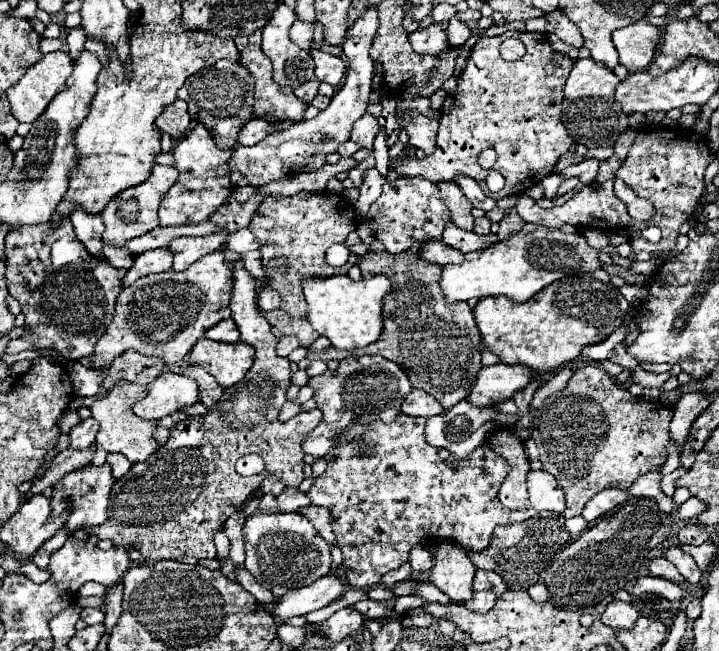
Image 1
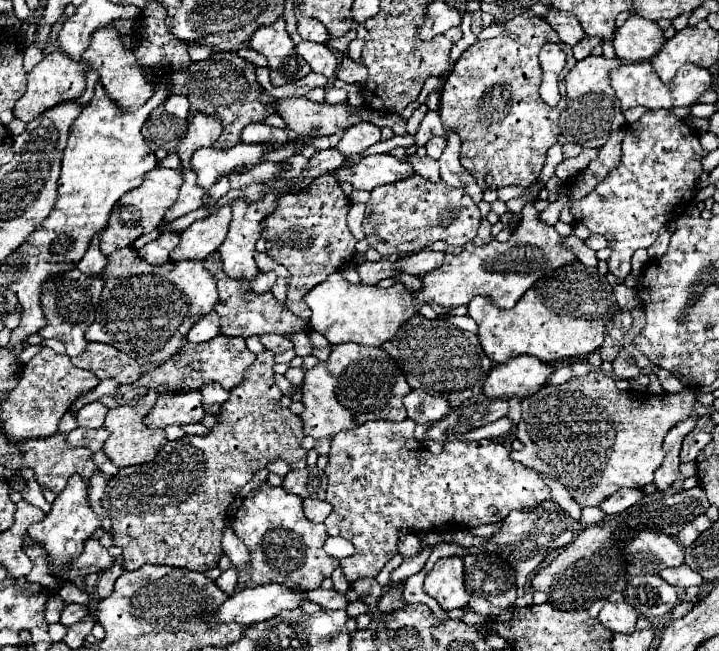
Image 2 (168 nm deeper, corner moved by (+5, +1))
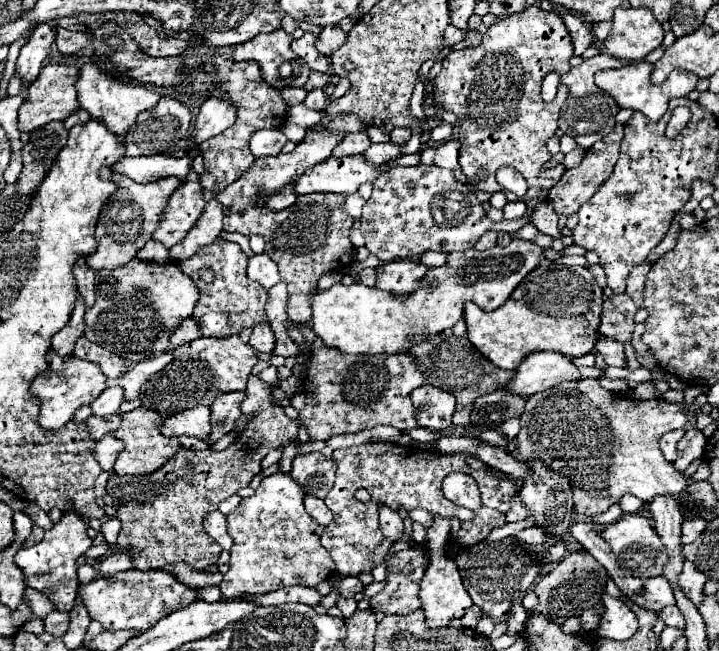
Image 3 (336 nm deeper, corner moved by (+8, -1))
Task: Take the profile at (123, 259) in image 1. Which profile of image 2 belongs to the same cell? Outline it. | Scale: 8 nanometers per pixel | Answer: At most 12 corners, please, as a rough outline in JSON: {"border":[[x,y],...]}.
{"border":[[108,257],[88,341],[170,359],[214,309],[202,261]]}

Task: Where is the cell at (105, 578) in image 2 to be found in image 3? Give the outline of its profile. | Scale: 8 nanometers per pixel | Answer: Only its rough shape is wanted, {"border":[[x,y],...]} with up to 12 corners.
{"border":[[127,551],[105,555],[99,561],[99,575],[113,577],[131,567],[131,555]]}

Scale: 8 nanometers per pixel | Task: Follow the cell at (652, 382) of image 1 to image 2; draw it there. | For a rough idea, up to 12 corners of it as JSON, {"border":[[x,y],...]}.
{"border":[[626,349],[614,359],[616,379],[632,379],[640,369],[630,363]]}

